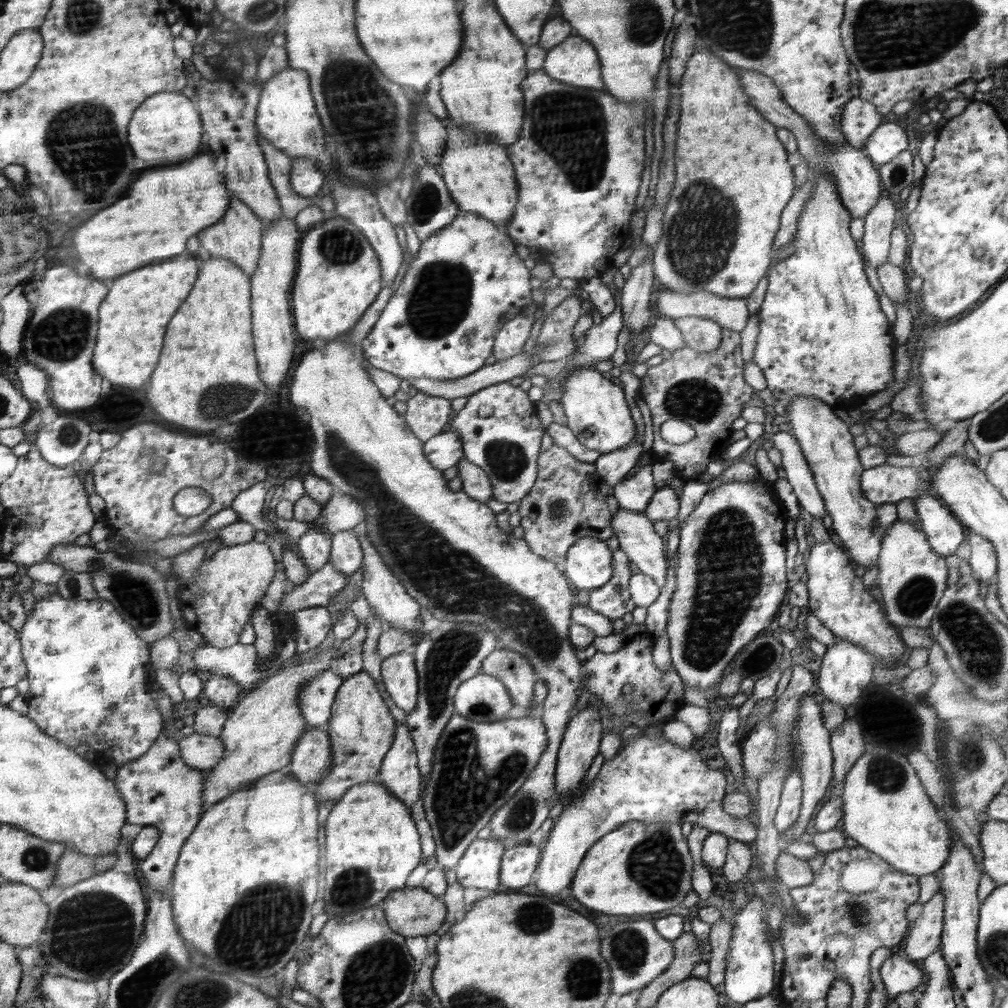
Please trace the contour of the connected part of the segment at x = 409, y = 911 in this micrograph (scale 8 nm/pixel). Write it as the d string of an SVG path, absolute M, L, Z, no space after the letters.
M418 886L405 889L394 890L379 907L385 911L385 918L390 923L394 931L398 934L404 934L407 937L425 936L436 932L444 918L446 918L446 906L442 904L442 900L430 891Z

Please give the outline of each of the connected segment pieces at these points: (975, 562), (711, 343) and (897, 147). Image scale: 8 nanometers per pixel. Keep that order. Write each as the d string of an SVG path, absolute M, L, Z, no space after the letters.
M972 532L969 541L971 557L968 563L978 578L987 582L997 573L997 552L993 544L982 535Z
M690 316L673 321L680 329L685 346L698 352L712 352L722 340L722 327L710 318Z
M887 122L876 127L865 145L875 165L886 164L908 146L908 135L899 124Z

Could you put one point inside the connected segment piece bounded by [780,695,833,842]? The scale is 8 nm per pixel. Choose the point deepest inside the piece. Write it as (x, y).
(817, 757)

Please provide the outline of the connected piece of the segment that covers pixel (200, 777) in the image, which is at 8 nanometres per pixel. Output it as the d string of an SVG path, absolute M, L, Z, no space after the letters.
M162 735L152 749L142 758L126 766L119 767L116 776L118 788L129 810L129 823L142 828L126 828L126 832L142 832L147 826L157 826L161 830L161 841L153 853L143 860L137 867L142 879L148 880L154 891L166 893L172 897L172 886L175 881L175 872L182 851L189 838L201 824L205 816L205 788L206 771L194 770L186 766L182 754L181 744L172 738Z

